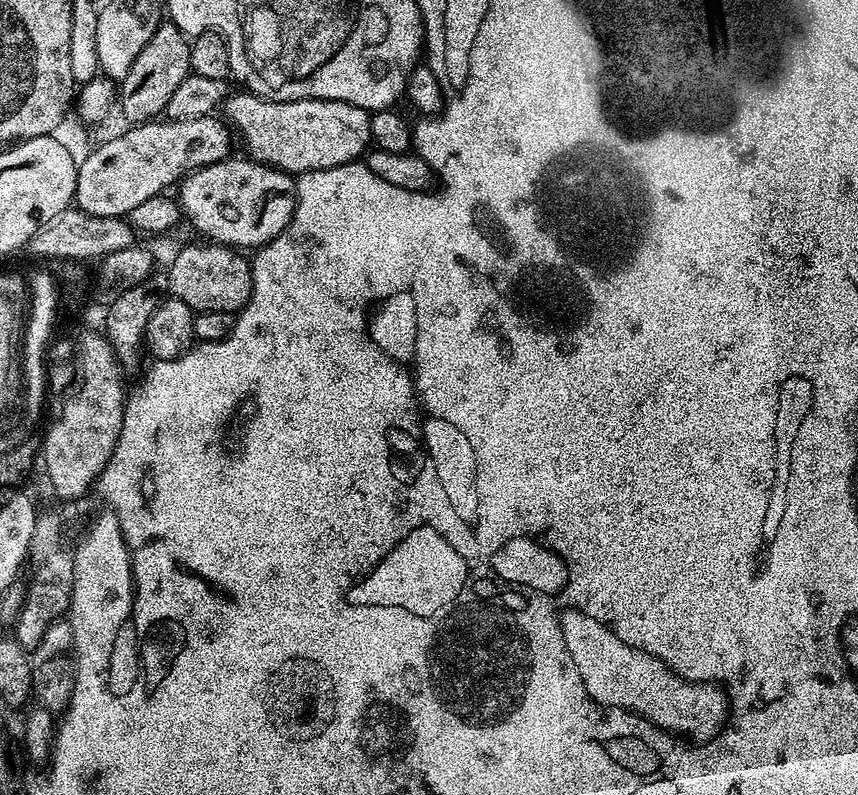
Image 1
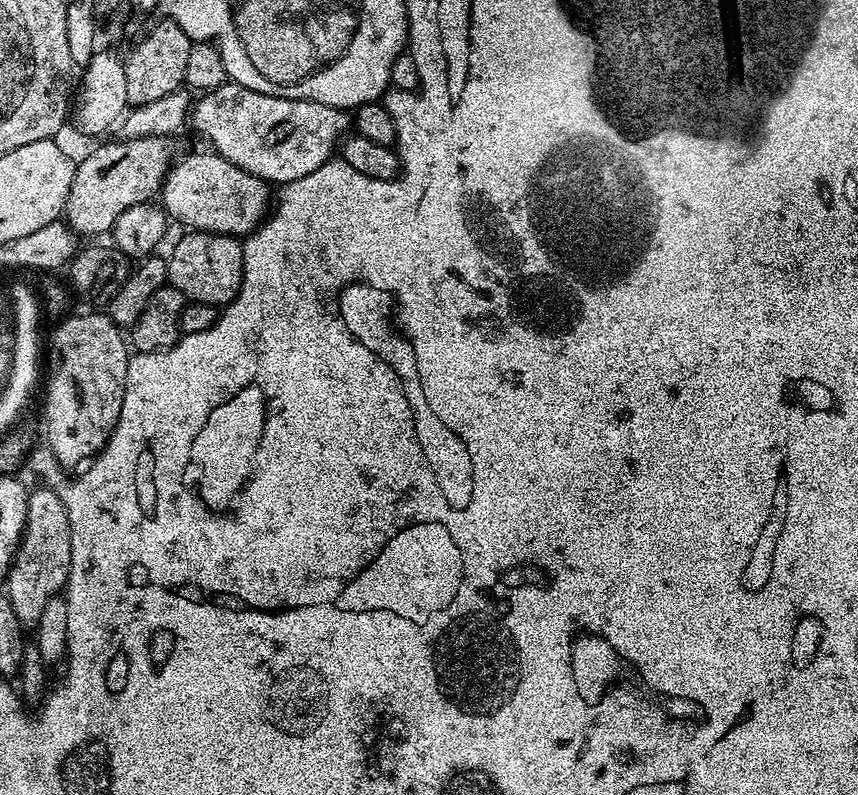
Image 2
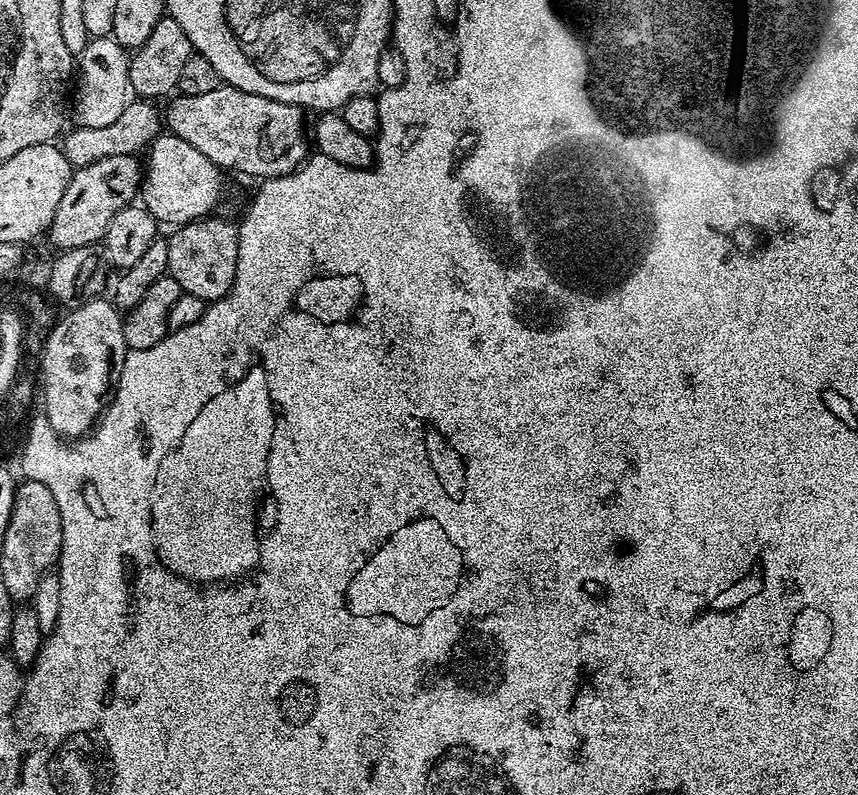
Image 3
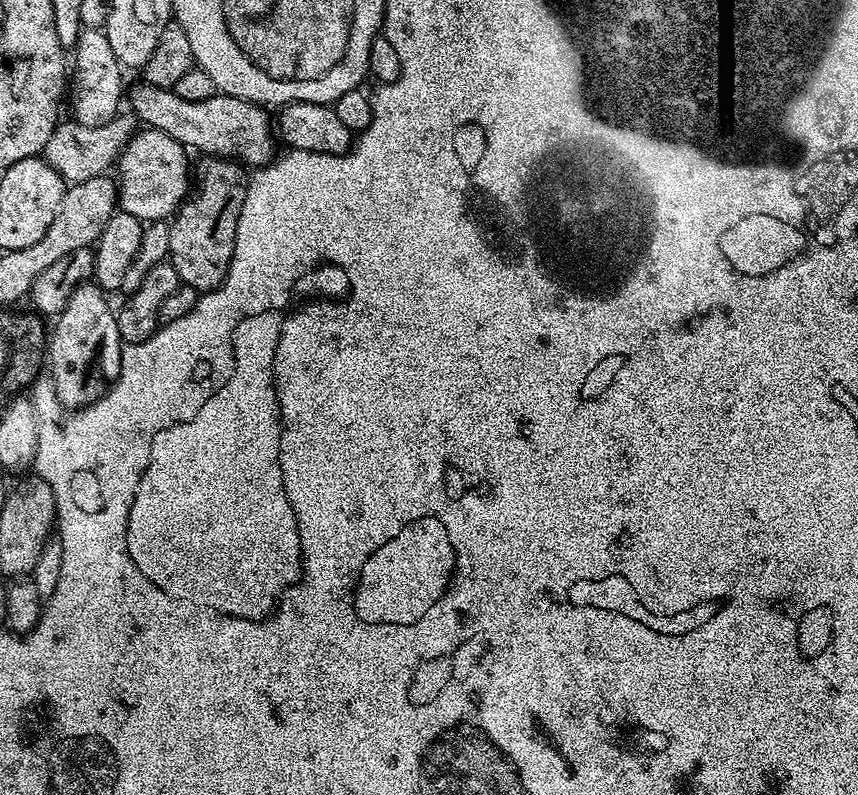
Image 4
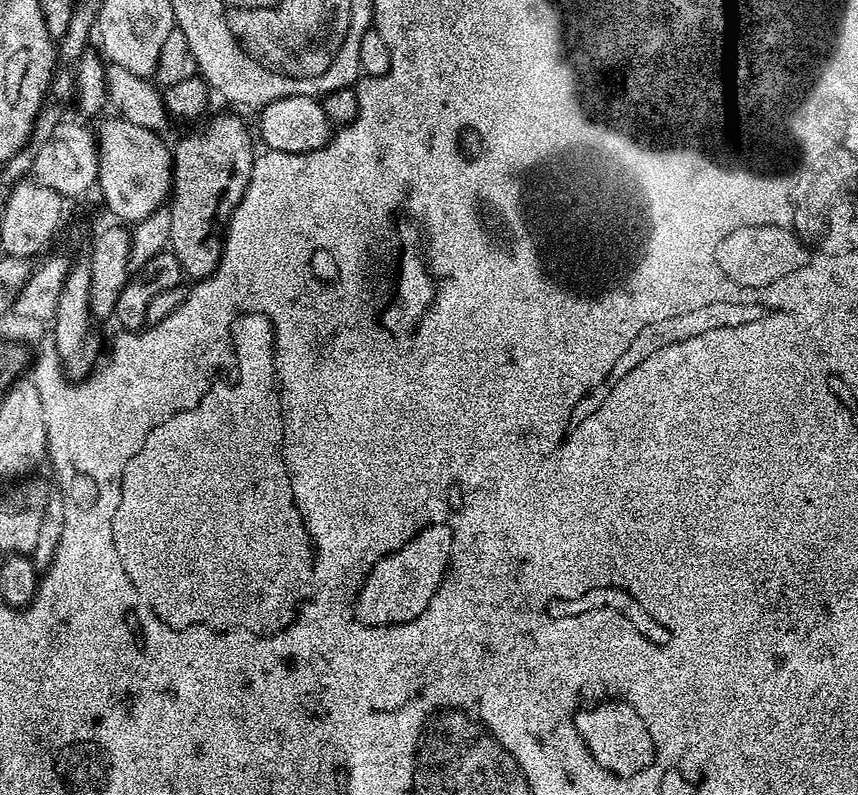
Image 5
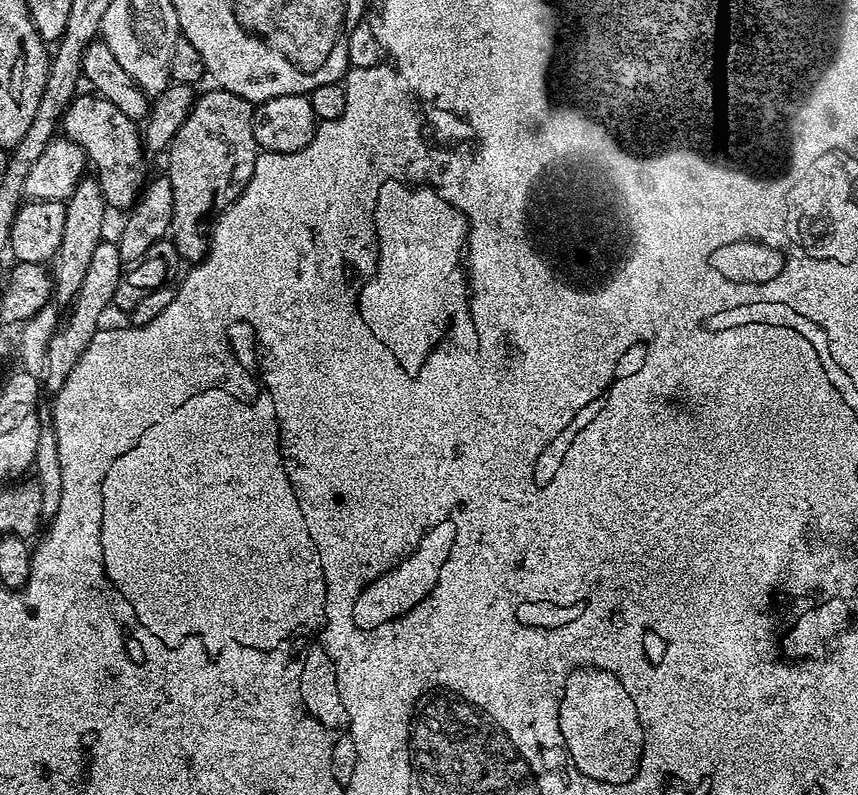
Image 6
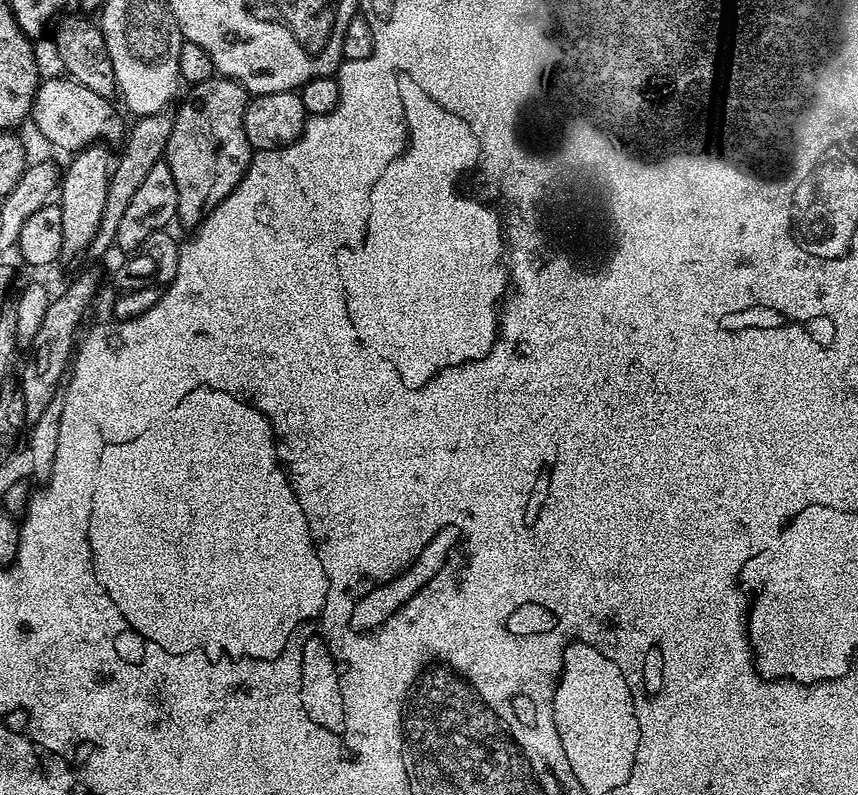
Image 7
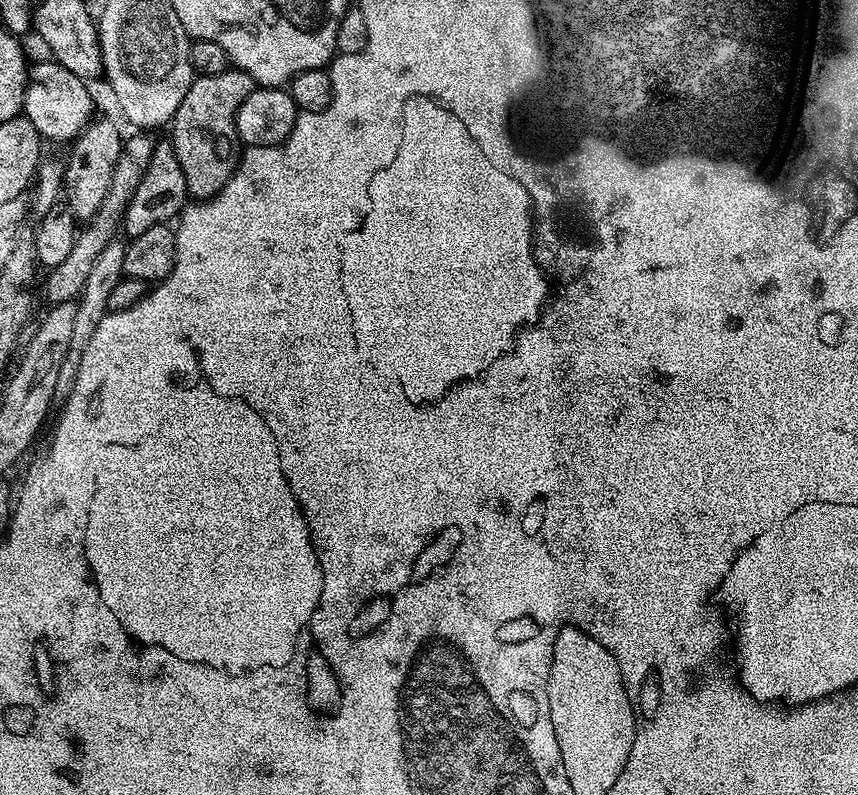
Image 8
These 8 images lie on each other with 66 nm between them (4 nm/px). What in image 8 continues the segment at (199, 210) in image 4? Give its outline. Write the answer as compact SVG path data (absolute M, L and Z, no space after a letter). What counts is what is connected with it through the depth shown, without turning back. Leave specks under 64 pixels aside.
M229 66L222 74L197 75L190 90L186 90L182 106L178 106L170 121L170 139L182 165L182 174L186 174L188 194L193 201L217 196L235 174L242 155L240 135L236 133L238 106L242 106L257 87L250 74Z

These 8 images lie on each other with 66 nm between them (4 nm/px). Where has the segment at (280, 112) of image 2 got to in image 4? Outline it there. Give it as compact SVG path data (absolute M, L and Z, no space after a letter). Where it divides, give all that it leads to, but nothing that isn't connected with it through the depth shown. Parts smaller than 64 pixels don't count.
M137 82L132 88L132 108L131 111L141 125L162 130L162 134L170 134L170 138L193 153L204 152L200 154L205 157L235 158L241 165L252 170L271 164L274 159L273 117L272 120L268 117L267 107L249 100L223 94L205 100L187 100L178 98L173 89Z

